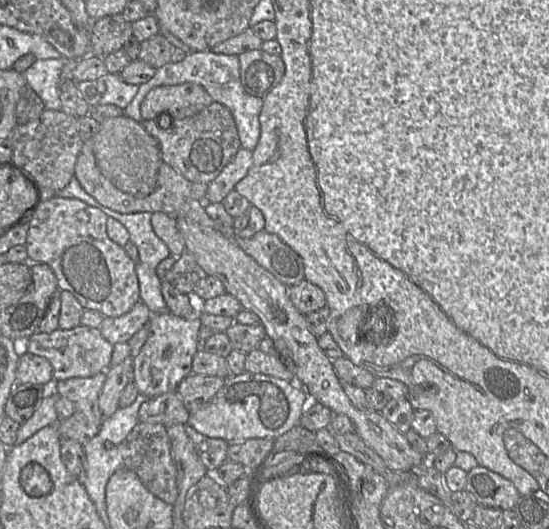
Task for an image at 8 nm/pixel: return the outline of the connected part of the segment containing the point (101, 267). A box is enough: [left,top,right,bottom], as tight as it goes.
[25,196,139,317]

